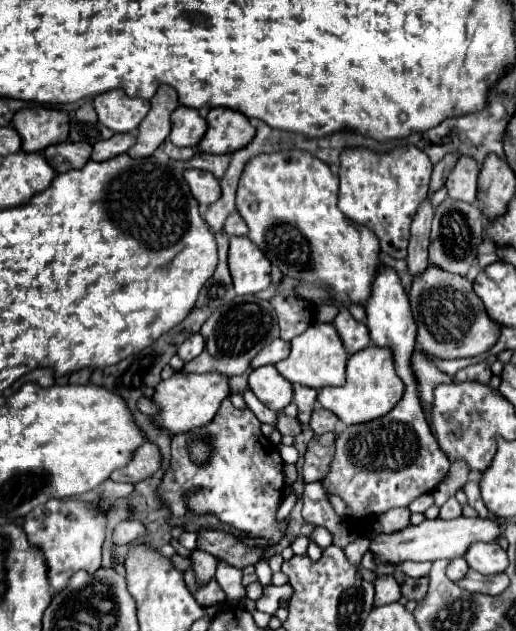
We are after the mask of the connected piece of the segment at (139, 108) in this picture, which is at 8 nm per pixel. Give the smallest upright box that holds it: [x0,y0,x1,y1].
[93,90,149,132]

